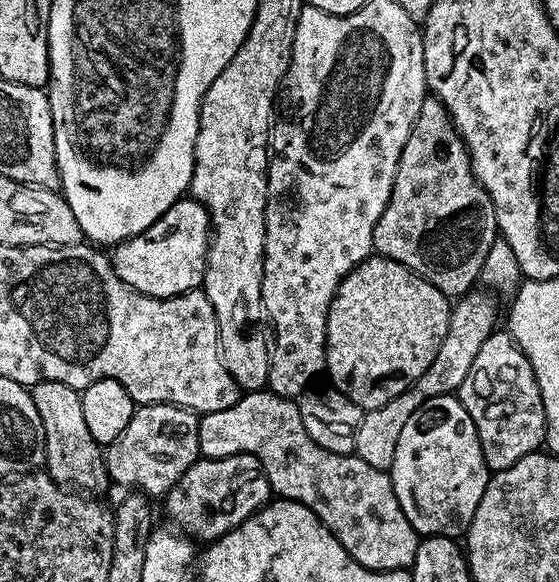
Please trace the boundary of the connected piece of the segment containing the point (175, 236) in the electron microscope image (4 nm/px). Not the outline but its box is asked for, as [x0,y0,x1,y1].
[110,198,210,300]

